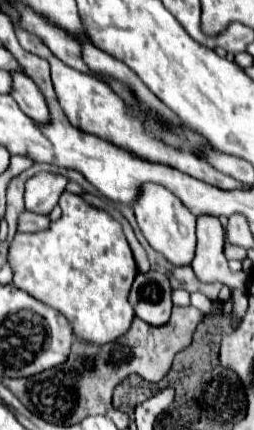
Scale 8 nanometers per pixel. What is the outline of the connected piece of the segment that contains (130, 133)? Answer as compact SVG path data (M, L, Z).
M16 31L18 35L18 41L20 45L26 49L26 51L32 51L34 55L38 57L44 57L48 63L50 63L50 77L52 77L52 85L54 85L54 91L56 91L56 97L58 97L58 103L62 107L62 111L66 113L68 121L78 127L80 123L80 129L86 131L86 133L92 133L92 135L98 135L118 147L124 147L128 151L134 151L142 157L148 157L150 161L158 161L158 163L164 163L164 165L170 165L174 169L180 169L182 173L190 171L192 177L196 179L210 179L212 185L216 187L222 187L222 189L238 189L238 181L224 175L224 173L218 173L214 167L210 167L210 163L206 163L204 159L200 157L194 157L192 153L186 153L186 151L178 151L178 149L170 149L166 147L164 143L158 143L158 139L154 139L152 135L146 135L146 131L142 131L142 127L138 127L138 123L134 123L134 119L130 119L130 115L126 113L126 107L122 103L122 99L118 99L118 95L114 95L114 91L110 91L110 87L106 87L102 81L90 77L90 75L84 75L80 71L74 71L72 67L64 65L60 59L56 59L52 55L52 51L40 43L40 39L36 39L34 35L26 33L26 31Z

